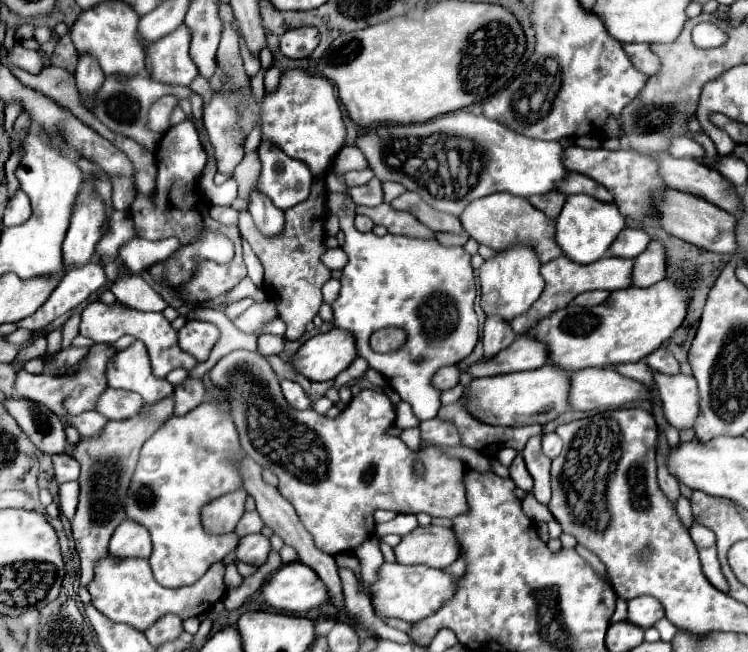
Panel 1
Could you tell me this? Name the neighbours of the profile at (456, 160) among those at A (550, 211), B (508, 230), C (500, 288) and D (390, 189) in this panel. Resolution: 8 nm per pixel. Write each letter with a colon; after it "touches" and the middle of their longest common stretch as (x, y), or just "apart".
A: touches (542, 193)
B: touches (490, 194)
C: apart
D: touches (397, 182)

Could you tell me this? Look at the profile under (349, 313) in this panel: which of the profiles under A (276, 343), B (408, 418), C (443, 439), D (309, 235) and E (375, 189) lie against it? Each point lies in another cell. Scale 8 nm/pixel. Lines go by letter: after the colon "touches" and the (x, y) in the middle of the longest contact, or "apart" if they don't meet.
A: apart
B: touches (411, 409)
C: touches (427, 419)
D: touches (327, 205)
E: touches (351, 199)

